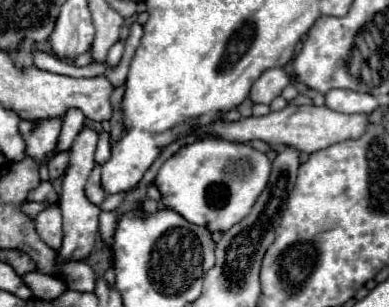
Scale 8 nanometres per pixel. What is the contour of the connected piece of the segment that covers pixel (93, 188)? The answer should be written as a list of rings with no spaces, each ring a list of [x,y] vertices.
[[[100,165],[94,167],[94,171],[92,171],[92,175],[90,175],[88,183],[86,183],[86,197],[94,205],[100,205],[104,201],[104,197],[106,197],[106,193],[100,187]]]

